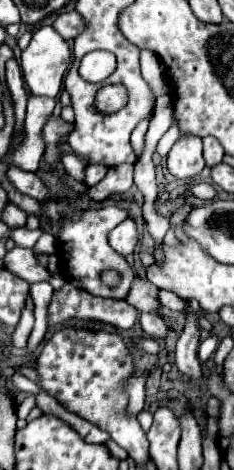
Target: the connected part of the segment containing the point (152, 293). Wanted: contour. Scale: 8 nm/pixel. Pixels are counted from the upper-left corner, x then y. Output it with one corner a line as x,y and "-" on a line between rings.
135,277
131,283
131,289
129,289
129,295
127,295
127,303
137,307
141,313
153,313
153,315
159,315
161,319
165,319
161,315
161,303
157,299
157,291
159,289
149,279

